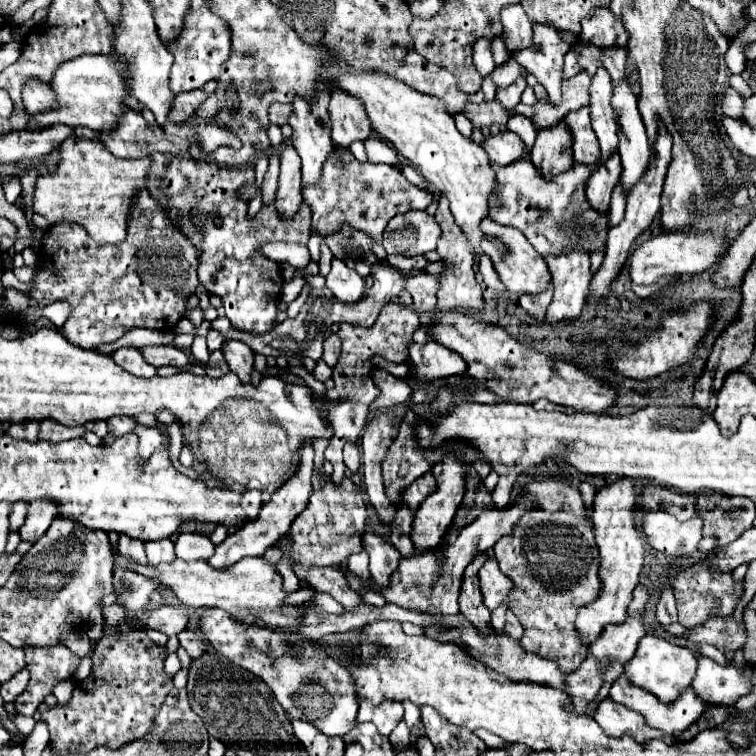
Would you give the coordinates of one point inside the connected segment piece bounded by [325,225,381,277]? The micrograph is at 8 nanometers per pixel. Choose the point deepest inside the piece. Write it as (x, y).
(353, 247)

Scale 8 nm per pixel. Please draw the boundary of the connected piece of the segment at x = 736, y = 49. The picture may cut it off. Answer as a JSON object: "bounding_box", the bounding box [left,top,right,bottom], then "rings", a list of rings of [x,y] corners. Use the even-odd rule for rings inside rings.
{"bounding_box":[725,39,747,73],"rings":[[[737,39],[731,41],[731,45],[729,45],[729,49],[727,49],[725,61],[727,61],[727,67],[731,73],[741,73],[741,71],[745,69],[747,59],[745,59],[745,55],[743,55],[743,43],[741,43],[741,41],[737,41]]]}

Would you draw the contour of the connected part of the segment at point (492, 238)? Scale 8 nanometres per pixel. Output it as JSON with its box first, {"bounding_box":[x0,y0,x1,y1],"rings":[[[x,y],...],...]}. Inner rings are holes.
{"bounding_box":[481,217,549,293],"rings":[[[485,217],[481,221],[481,231],[485,237],[481,239],[481,249],[485,255],[491,257],[493,267],[501,279],[501,283],[507,287],[511,293],[541,293],[549,285],[549,269],[545,259],[531,247],[531,243],[523,237],[523,233],[515,227],[505,227],[497,225],[493,219]]]}

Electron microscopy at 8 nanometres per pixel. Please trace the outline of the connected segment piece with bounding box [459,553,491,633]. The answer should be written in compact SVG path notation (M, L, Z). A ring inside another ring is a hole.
M479 553L467 565L463 583L461 583L461 595L459 595L459 607L461 607L461 613L465 615L465 619L471 621L477 629L483 629L485 633L491 631L491 625L489 625L491 611L483 605L483 597L479 591L479 569L485 565L485 561L489 557L491 557L489 553Z

